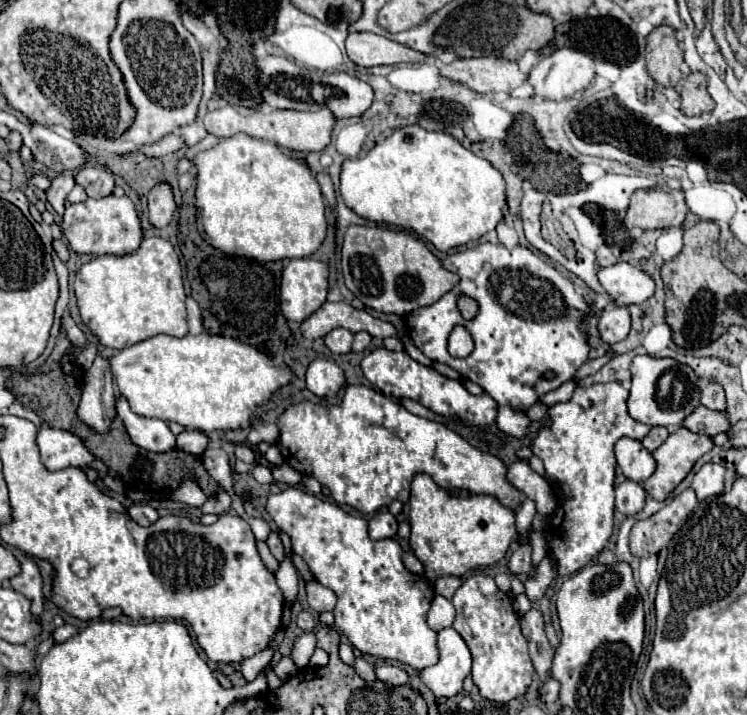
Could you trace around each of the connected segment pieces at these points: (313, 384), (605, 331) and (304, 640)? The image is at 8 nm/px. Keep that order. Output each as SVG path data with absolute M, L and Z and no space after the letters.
M317 358L307 368L307 390L319 398L333 398L345 386L345 382L345 372L335 362Z
M613 306L603 310L599 318L599 334L605 342L617 344L627 338L631 330L631 312L625 306Z
M305 632L297 642L295 642L295 648L293 648L293 662L297 668L305 668L309 664L309 658L315 650L315 634L313 632Z

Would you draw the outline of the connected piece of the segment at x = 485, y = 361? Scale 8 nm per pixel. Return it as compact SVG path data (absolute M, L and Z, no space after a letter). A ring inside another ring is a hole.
M485 242L479 246L467 248L463 252L449 254L443 260L443 266L459 274L461 282L451 292L447 292L443 298L439 298L435 304L417 308L407 316L409 338L427 358L439 360L451 366L453 370L457 370L463 378L479 384L497 402L497 428L511 438L523 440L531 424L527 410L535 402L539 402L543 394L559 388L563 382L573 380L577 370L589 360L589 350L591 350L589 336L581 324L585 316L591 314L591 306L581 294L575 292L575 286L567 276L555 270L545 256L525 246L515 246L513 250L509 250L503 244ZM463 294L477 300L479 304L479 312L471 320L465 320L457 308L457 300ZM455 324L463 324L475 340L475 350L467 358L453 358L447 352L447 338ZM547 372L553 372L553 378L545 378Z

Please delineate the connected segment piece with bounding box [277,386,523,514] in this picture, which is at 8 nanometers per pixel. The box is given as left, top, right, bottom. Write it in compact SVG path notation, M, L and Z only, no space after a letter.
M347 386L341 404L335 406L319 406L313 402L295 404L279 416L277 424L281 430L277 446L281 448L285 462L293 466L297 472L305 476L313 476L315 480L319 480L319 484L327 486L335 502L349 504L351 508L363 514L377 512L389 506L393 500L407 502L409 486L417 472L429 474L439 486L447 490L459 488L459 490L469 490L471 494L495 496L505 508L513 512L517 512L523 502L523 492L507 480L507 466L501 458L469 444L465 438L449 430L445 424L439 424L435 420L425 420L407 412L399 402L367 386Z

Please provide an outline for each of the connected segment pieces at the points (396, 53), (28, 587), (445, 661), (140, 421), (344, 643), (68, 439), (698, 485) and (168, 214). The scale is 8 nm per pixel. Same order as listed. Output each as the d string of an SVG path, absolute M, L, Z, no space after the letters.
M351 32L347 36L347 56L351 58L351 62L365 68L381 64L397 64L397 62L427 64L427 60L431 58L419 50L407 48L385 36L369 32Z
M25 560L21 564L21 572L11 578L11 588L21 592L23 596L29 598L31 610L35 616L43 612L43 592L41 592L41 574L39 566L33 560Z
M443 628L437 636L439 662L421 672L427 688L441 698L451 698L463 690L463 680L471 674L471 652L455 628Z
M125 396L117 398L115 410L125 424L127 434L139 448L145 448L151 452L169 452L175 448L175 436L163 420L137 416L135 412L131 412Z
M343 636L341 638L341 660L349 666L355 666L355 654L353 654L353 648L349 644L349 640Z
M41 424L37 434L37 444L41 460L51 472L63 470L67 466L85 468L95 460L95 456L89 452L83 440L79 440L73 432L57 430L51 428L49 424Z
M705 464L691 482L691 488L695 490L699 500L705 500L709 496L717 496L723 492L723 476L725 466L721 464Z
M157 182L147 194L147 218L155 228L165 228L177 210L173 188L167 182Z

